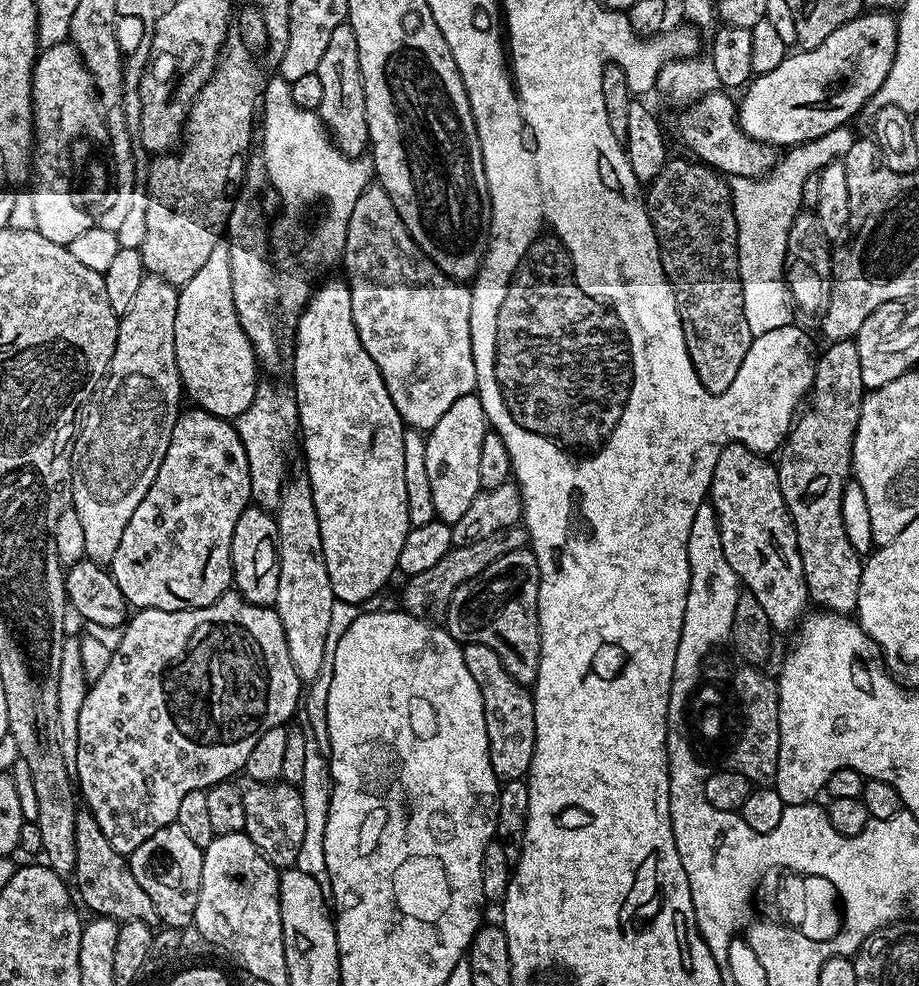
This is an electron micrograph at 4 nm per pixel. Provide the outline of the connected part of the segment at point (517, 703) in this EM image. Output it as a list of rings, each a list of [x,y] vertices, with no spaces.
[[[481,644],[463,645],[466,670],[470,670],[474,682],[478,682],[478,690],[482,694],[482,706],[486,718],[486,738],[490,766],[497,780],[524,780],[532,768],[534,746],[536,745],[536,719],[533,693],[523,684],[519,684],[502,666],[498,654],[490,650],[490,646]]]

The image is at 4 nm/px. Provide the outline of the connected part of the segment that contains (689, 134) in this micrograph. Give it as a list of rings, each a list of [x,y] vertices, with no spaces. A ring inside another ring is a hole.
[[[724,90],[707,92],[699,100],[693,100],[680,116],[680,140],[689,148],[691,155],[701,163],[714,168],[727,177],[767,176],[779,163],[779,151],[761,140],[751,140],[740,129],[738,104]]]

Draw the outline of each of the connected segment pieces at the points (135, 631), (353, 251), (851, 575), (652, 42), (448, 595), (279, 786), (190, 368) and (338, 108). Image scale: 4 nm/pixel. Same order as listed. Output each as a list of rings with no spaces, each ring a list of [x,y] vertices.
[[[229,590],[205,608],[183,608],[177,612],[158,610],[157,608],[141,608],[129,615],[122,631],[120,641],[112,648],[112,657],[102,670],[98,679],[91,681],[88,693],[76,712],[76,764],[74,760],[74,776],[78,781],[78,792],[86,803],[87,811],[94,814],[102,834],[106,834],[106,842],[114,846],[114,850],[131,854],[150,838],[150,834],[158,834],[168,824],[176,823],[178,805],[190,790],[205,790],[214,784],[225,783],[236,771],[243,769],[250,758],[250,750],[258,743],[258,738],[268,728],[287,725],[297,715],[296,707],[300,704],[300,688],[302,682],[294,672],[294,662],[290,662],[290,650],[286,646],[286,634],[282,630],[282,622],[278,618],[275,607],[263,608],[245,600],[235,591]]]
[[[369,186],[358,198],[358,202],[354,202],[354,214],[350,214],[348,233],[346,234],[343,268],[345,272],[343,275],[346,277],[346,283],[350,290],[350,306],[352,307],[354,326],[358,330],[358,338],[362,342],[366,354],[370,354],[370,358],[374,358],[398,414],[409,429],[430,430],[438,422],[438,418],[442,418],[442,414],[446,414],[446,410],[450,410],[450,406],[454,406],[454,402],[458,402],[458,398],[470,396],[476,392],[476,371],[474,370],[474,354],[472,353],[472,339],[470,338],[471,291],[461,281],[451,280],[442,270],[438,270],[438,266],[434,266],[434,262],[420,251],[419,246],[414,242],[414,238],[406,230],[394,202],[390,202],[386,190],[379,186]]]
[[[855,339],[833,340],[827,347],[824,356],[828,360],[824,360],[823,356],[816,362],[816,373],[810,389],[812,405],[808,409],[805,407],[795,417],[791,430],[778,449],[780,460],[775,461],[775,466],[782,498],[796,527],[798,550],[804,567],[804,582],[808,586],[811,603],[826,612],[852,614],[855,613],[858,602],[862,556],[854,550],[854,546],[850,546],[850,538],[846,538],[846,526],[842,520],[842,498],[844,487],[852,476],[852,443],[866,389],[862,382],[862,366],[858,363]]]
[[[609,10],[606,14],[606,22],[610,25],[612,31],[611,63],[622,66],[622,70],[626,70],[626,82],[630,82],[632,91],[636,94],[653,91],[656,88],[658,74],[664,68],[664,65],[670,63],[671,60],[691,58],[701,51],[701,33],[692,26],[672,29],[669,27],[657,35],[647,37],[645,42],[632,29],[627,15],[623,11]]]
[[[523,526],[498,530],[495,534],[490,534],[490,538],[481,538],[479,542],[474,542],[470,546],[454,546],[445,554],[436,565],[430,566],[430,570],[422,570],[422,574],[407,577],[408,585],[404,588],[400,600],[403,611],[409,612],[414,618],[429,622],[440,622],[448,615],[448,607],[454,598],[454,590],[470,578],[482,574],[490,562],[498,562],[502,554],[516,552],[519,548],[525,547],[529,543],[528,530]]]
[[[252,782],[243,789],[242,806],[246,808],[244,833],[277,870],[296,867],[298,850],[306,831],[306,810],[302,810],[300,789],[295,784]]]
[[[224,238],[216,242],[205,265],[190,282],[181,285],[177,293],[174,338],[175,360],[185,393],[189,393],[192,402],[205,412],[235,420],[254,402],[258,361],[234,307],[229,246],[230,242]]]
[[[348,23],[334,26],[334,34],[330,34],[330,44],[326,46],[326,54],[322,54],[322,62],[318,66],[316,76],[322,82],[322,102],[318,109],[320,123],[324,125],[341,154],[353,158],[363,157],[370,148],[366,98],[362,86],[362,74],[358,66],[354,30]]]

